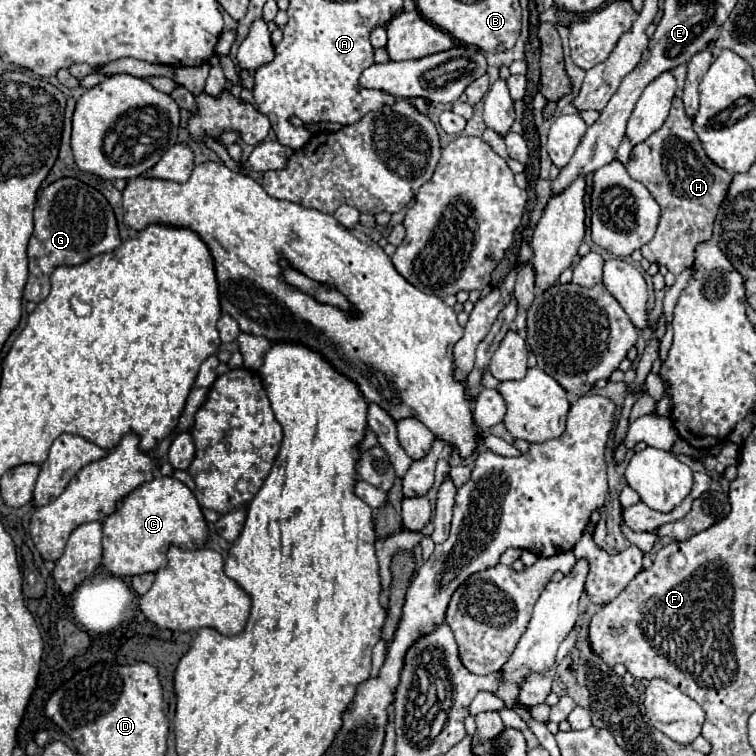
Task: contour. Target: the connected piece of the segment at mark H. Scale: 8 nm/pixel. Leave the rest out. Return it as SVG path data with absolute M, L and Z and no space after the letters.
M680 98L672 100L670 114L662 128L632 148L626 170L634 180L642 182L650 190L652 198L660 204L660 222L656 234L640 248L642 256L652 264L666 266L672 274L680 274L694 264L696 246L710 240L712 226L718 208L726 198L732 174L716 166L706 156L698 138L694 146L692 120L684 112Z

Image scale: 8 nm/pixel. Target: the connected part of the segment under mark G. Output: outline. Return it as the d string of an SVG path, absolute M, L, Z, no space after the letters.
M60 178L46 186L34 208L34 234L28 244L30 276L24 300L42 302L50 292L50 274L58 266L78 266L90 256L112 252L122 244L116 216L108 200L92 186L76 178Z

